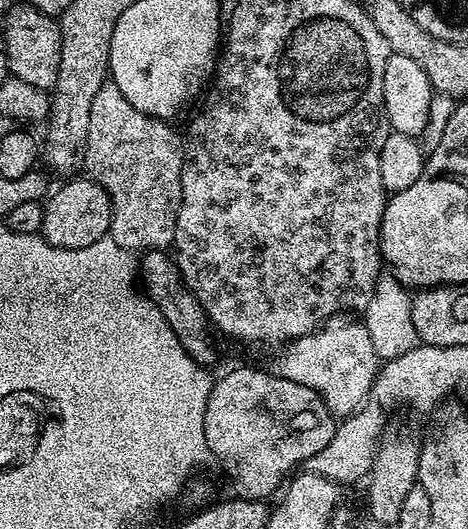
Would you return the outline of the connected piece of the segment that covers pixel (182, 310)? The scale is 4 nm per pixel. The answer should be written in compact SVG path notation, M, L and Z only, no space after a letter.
M164 249L144 251L137 268L141 288L150 302L165 317L165 322L173 329L178 342L189 352L189 356L199 365L209 368L215 360L215 348L207 330L209 323L204 309L196 296L183 282L179 266L174 257Z

